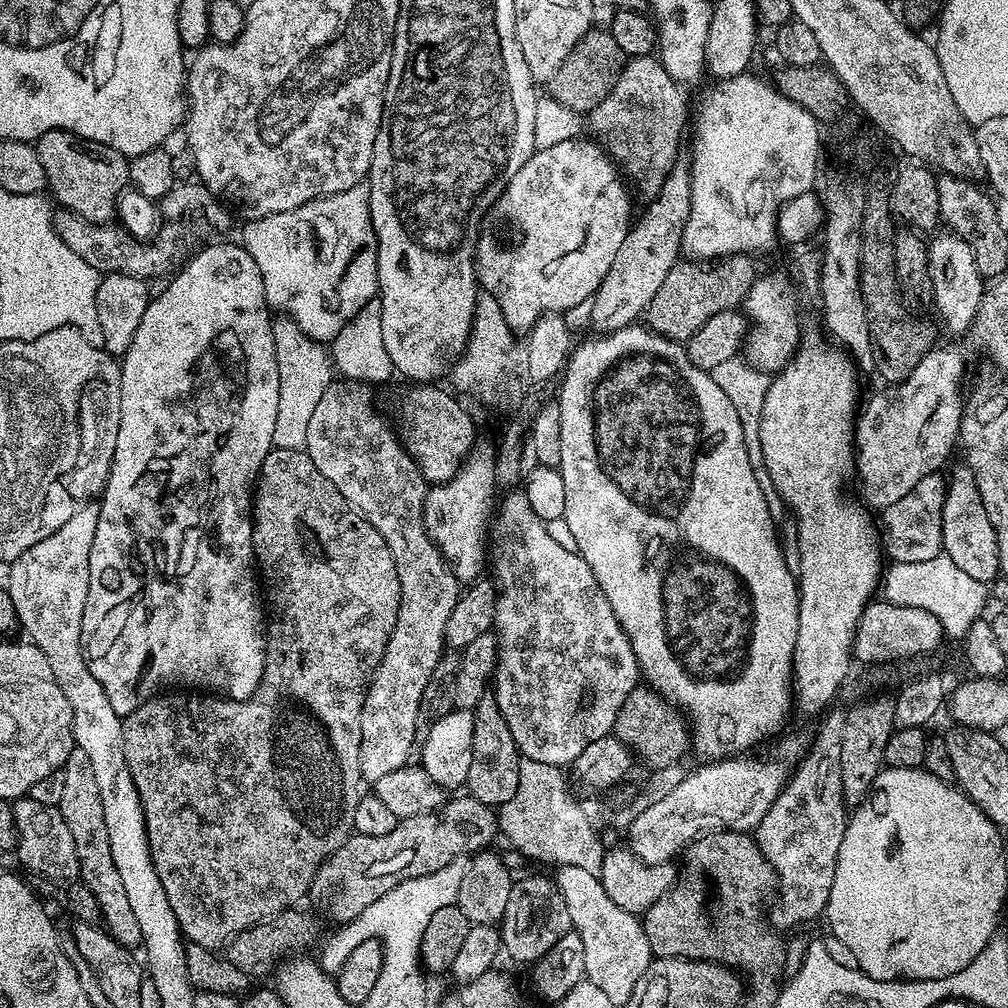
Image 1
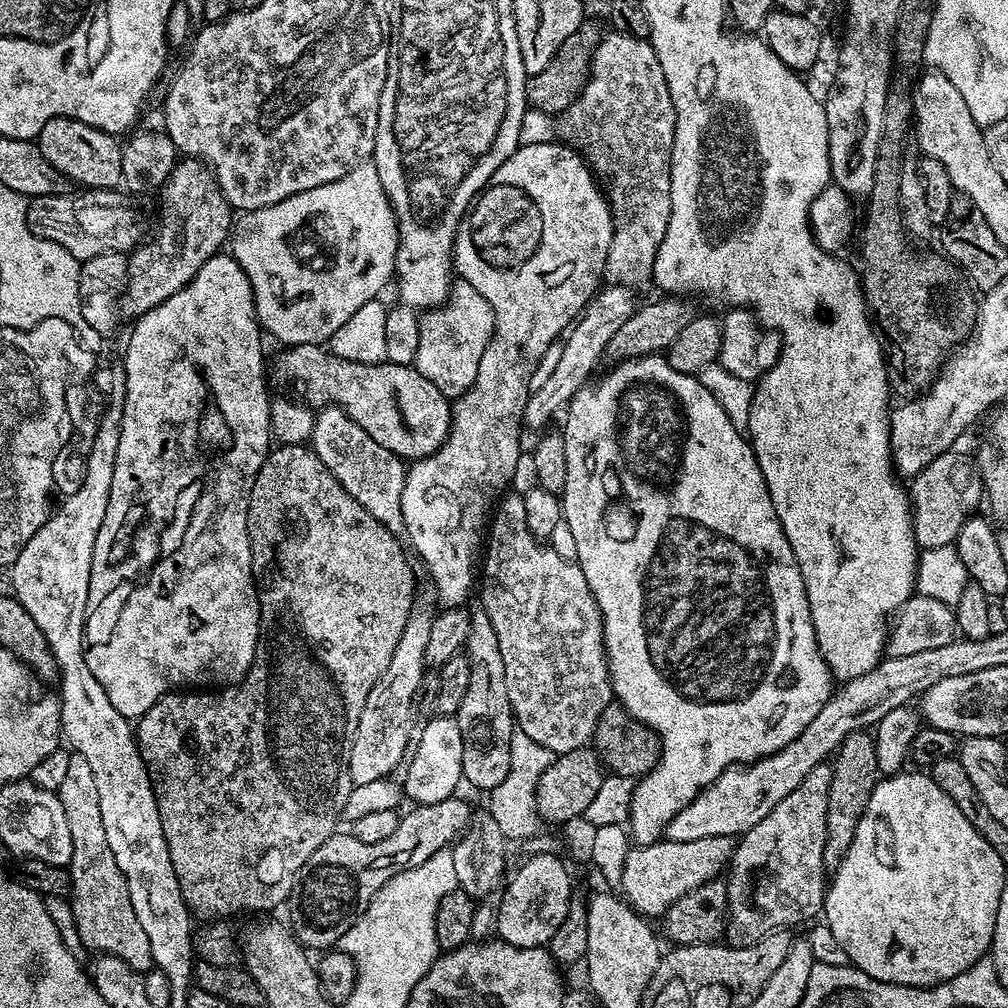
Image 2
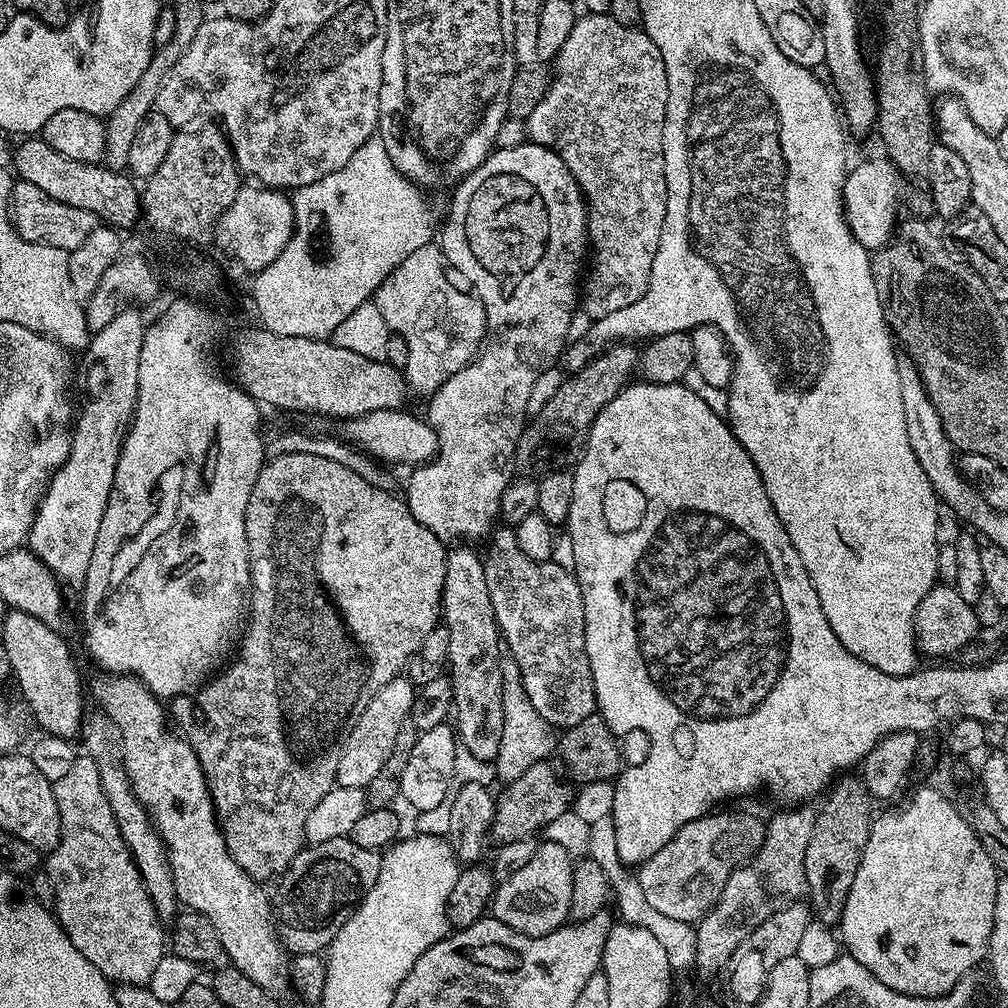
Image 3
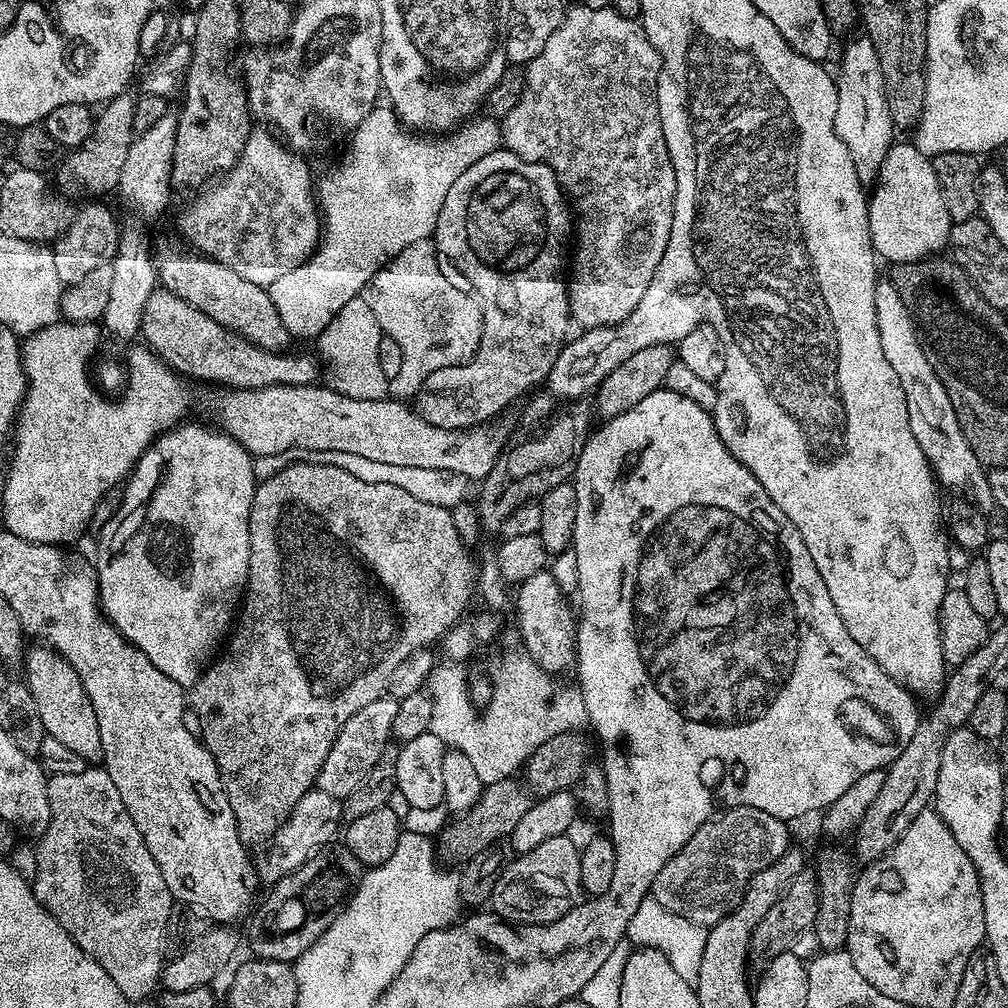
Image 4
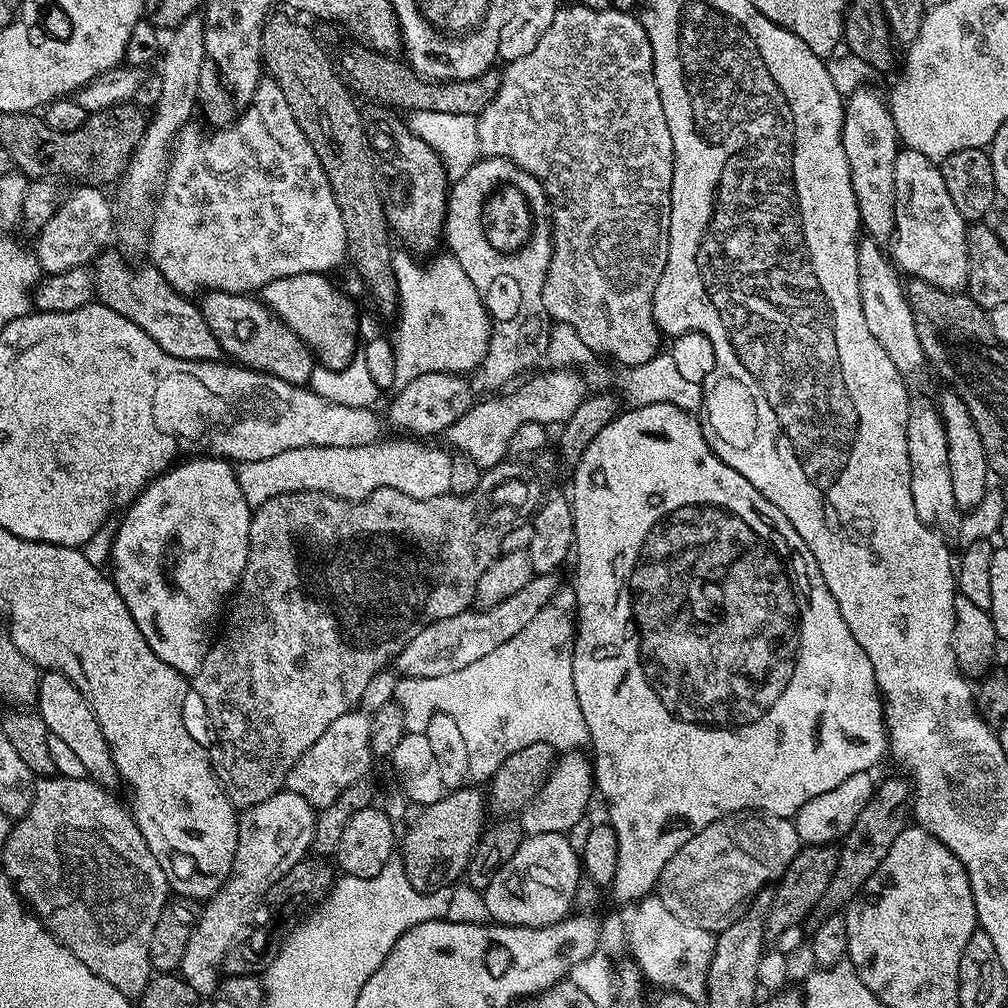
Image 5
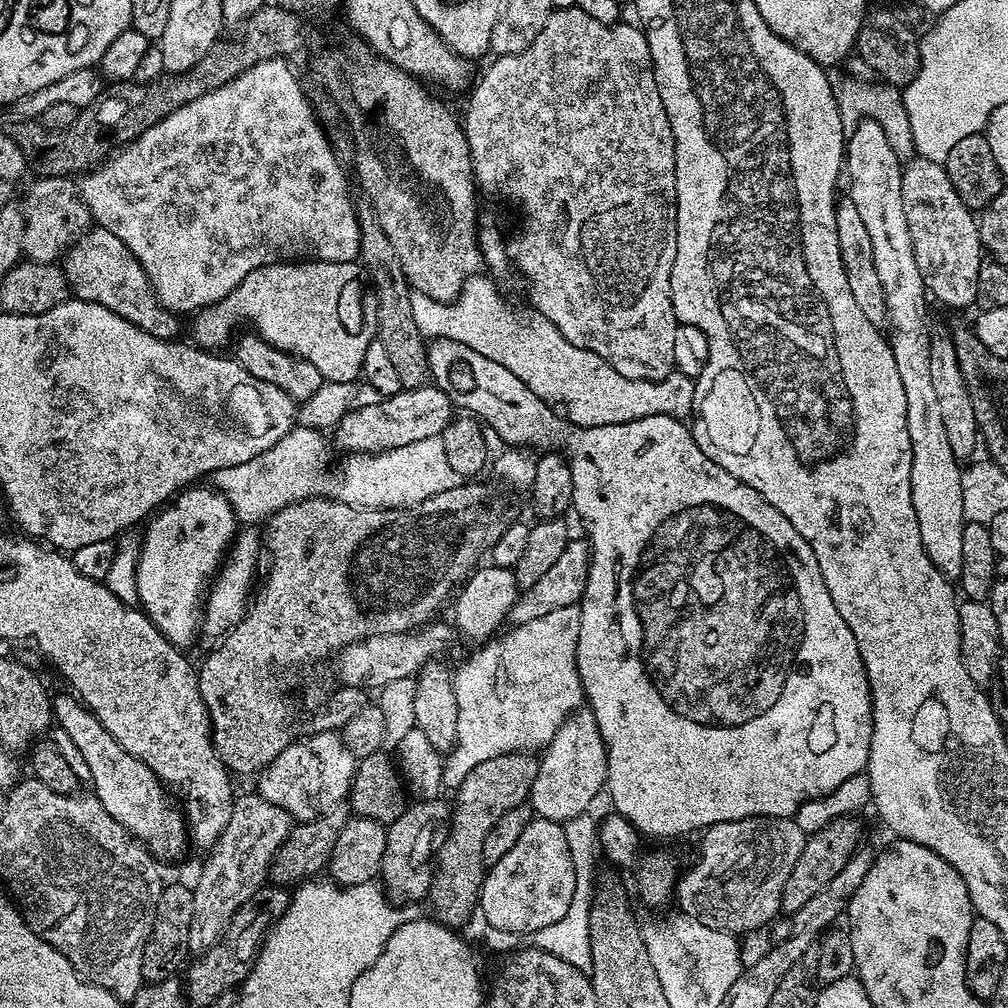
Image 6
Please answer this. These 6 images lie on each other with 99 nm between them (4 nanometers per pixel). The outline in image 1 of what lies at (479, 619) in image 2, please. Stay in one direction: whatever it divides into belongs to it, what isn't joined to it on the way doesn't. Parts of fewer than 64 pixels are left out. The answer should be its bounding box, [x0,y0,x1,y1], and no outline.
[464,694,522,806]

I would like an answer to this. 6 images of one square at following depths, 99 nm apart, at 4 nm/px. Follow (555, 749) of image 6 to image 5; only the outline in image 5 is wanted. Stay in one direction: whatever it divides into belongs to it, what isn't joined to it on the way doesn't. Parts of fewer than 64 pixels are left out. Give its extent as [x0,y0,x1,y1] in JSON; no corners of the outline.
[520,750,594,835]

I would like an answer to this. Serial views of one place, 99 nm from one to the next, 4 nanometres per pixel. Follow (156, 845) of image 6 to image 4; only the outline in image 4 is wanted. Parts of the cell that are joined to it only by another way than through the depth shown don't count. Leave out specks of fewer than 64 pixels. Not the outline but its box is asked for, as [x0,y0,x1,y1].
[22,647,102,762]

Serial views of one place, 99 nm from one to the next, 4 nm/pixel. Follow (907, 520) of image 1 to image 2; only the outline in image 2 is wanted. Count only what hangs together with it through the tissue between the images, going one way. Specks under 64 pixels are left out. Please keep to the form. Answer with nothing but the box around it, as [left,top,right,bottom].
[910,450,984,549]

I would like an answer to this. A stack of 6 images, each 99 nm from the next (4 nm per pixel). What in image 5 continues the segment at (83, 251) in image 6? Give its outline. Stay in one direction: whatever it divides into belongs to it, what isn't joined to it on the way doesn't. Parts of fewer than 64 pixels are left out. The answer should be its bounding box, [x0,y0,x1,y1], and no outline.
[94,251,220,360]

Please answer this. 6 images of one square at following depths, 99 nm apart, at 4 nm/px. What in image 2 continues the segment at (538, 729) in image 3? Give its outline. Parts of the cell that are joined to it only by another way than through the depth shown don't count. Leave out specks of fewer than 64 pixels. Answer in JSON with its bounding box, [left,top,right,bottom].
[486,730,555,840]

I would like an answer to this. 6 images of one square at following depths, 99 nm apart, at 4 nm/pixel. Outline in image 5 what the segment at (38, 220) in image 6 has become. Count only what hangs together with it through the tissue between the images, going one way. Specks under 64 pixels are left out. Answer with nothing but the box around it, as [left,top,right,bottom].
[34,186,114,275]

